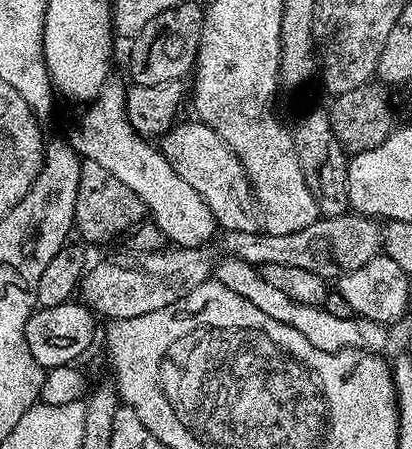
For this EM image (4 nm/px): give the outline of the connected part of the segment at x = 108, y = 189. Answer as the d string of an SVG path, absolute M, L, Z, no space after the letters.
M84 160L80 164L74 228L77 233L79 229L85 240L92 241L95 245L103 245L122 233L130 234L136 227L144 224L148 213L147 206L138 195L115 178L108 169L101 167L100 163Z

